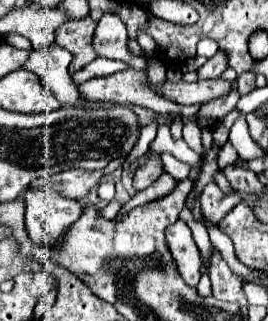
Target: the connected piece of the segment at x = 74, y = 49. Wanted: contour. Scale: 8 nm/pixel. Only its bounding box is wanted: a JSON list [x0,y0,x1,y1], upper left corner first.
[56,17,98,73]

